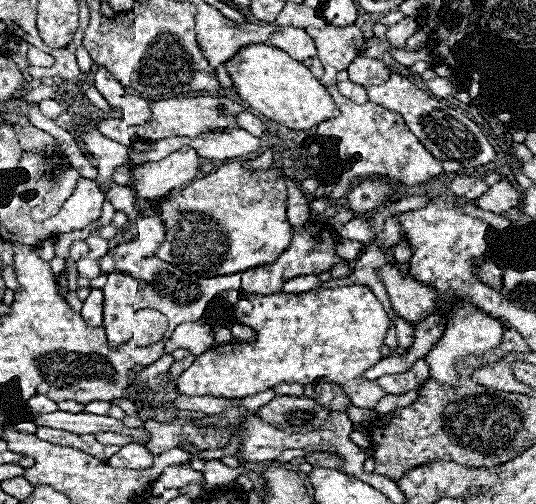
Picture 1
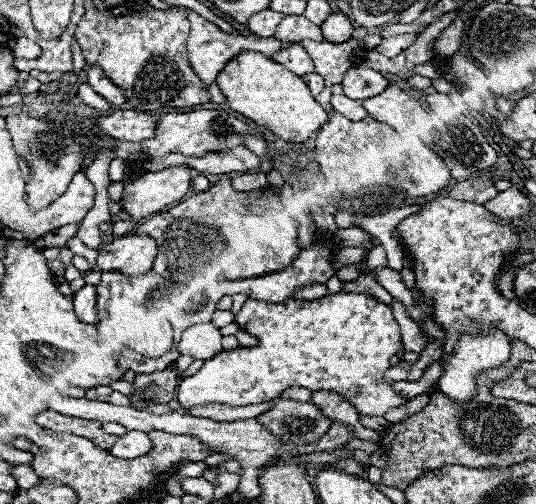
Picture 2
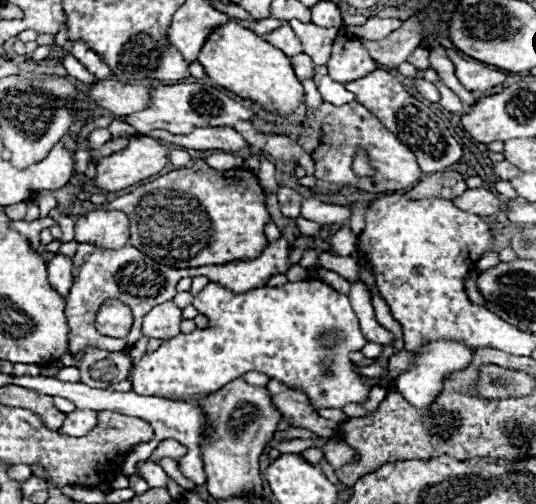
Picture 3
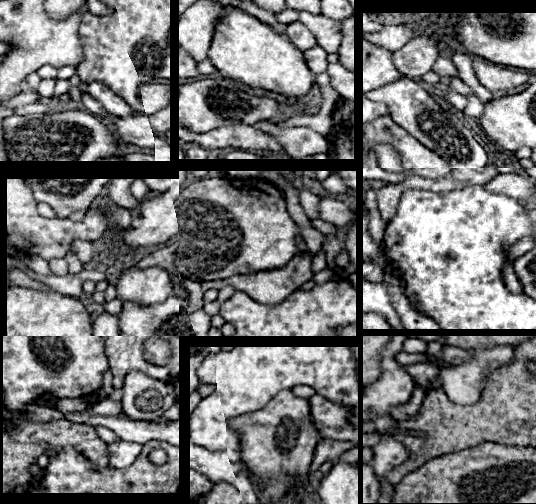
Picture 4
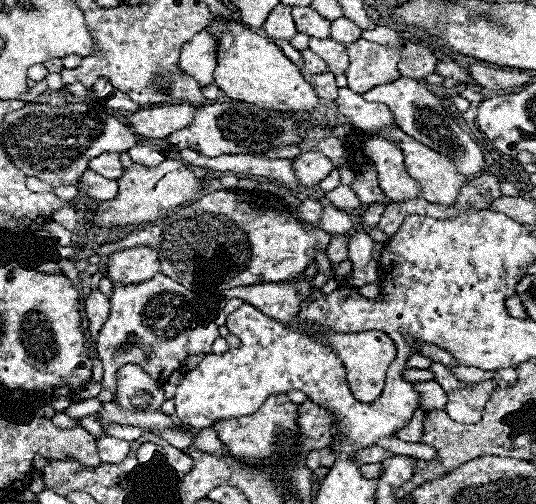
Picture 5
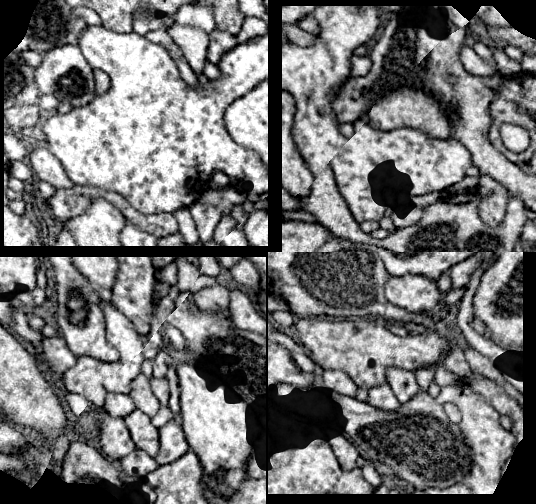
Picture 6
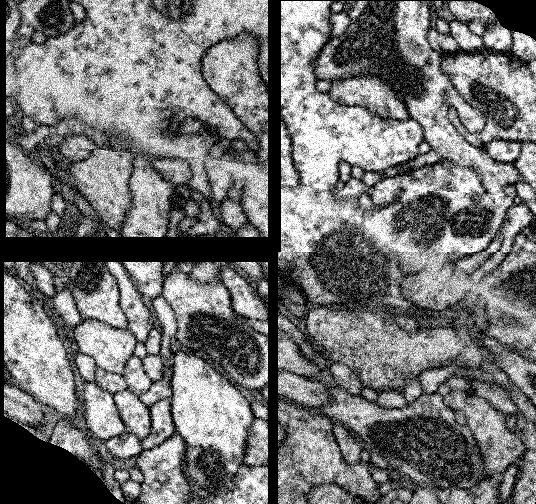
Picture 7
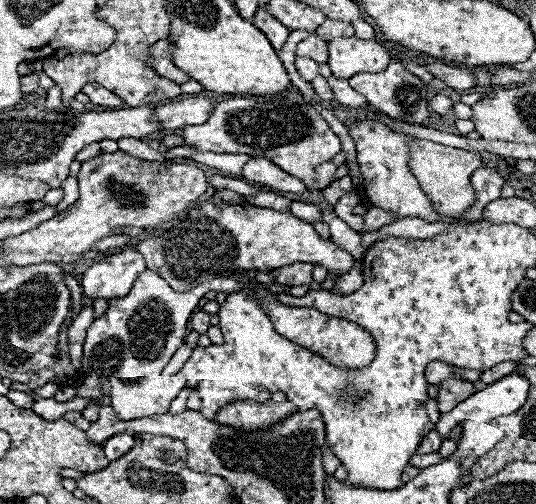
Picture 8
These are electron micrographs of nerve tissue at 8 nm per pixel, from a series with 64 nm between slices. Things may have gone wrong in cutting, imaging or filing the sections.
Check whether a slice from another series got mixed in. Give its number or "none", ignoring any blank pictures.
none

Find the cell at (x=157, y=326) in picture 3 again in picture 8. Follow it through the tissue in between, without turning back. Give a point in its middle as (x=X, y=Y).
(x=202, y=322)

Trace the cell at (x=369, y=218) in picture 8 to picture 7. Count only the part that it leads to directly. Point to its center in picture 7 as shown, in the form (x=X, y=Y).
(x=179, y=172)

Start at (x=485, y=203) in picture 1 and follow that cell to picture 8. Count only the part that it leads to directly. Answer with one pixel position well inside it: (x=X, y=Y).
(x=505, y=210)

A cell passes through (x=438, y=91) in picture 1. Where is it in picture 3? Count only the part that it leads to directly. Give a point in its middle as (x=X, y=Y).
(x=427, y=90)

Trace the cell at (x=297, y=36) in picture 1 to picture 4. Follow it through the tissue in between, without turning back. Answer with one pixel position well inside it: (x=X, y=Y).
(x=299, y=35)

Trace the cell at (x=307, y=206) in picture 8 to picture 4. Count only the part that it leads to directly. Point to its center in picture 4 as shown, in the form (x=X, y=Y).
(x=336, y=212)

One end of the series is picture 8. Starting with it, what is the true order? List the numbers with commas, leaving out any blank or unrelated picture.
8, 7, 6, 5, 4, 3, 2, 1

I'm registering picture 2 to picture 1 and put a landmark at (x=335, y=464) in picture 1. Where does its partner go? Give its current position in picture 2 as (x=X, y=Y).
(x=342, y=470)

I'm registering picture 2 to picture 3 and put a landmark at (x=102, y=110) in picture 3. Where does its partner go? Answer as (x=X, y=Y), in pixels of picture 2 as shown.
(x=120, y=141)

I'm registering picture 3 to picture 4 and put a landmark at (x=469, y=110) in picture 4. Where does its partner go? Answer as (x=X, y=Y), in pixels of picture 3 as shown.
(x=445, y=104)

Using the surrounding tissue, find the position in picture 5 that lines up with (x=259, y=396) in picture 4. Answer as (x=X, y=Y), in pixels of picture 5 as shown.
(x=253, y=400)

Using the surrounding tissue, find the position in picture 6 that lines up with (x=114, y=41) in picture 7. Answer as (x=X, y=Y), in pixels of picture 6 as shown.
(x=137, y=103)

